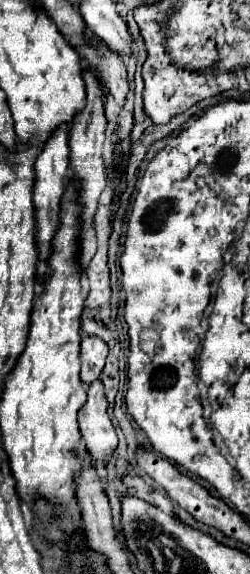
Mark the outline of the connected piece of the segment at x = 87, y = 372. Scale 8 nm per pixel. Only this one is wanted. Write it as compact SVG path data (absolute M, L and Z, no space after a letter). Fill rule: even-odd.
M85 337L81 341L81 383L91 385L93 381L101 379L107 351L107 343L99 337Z

